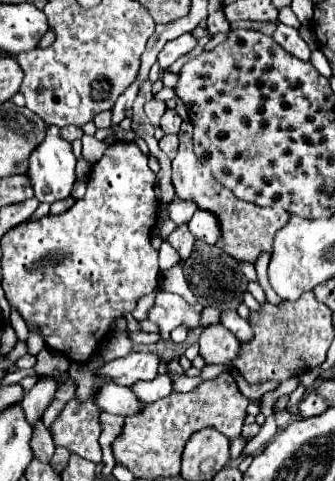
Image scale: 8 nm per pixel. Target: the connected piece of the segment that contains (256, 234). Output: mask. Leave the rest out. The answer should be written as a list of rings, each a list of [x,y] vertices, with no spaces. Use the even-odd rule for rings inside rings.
[[[184,121],[182,129],[178,133],[180,147],[176,157],[172,159],[172,183],[176,189],[178,199],[182,201],[194,201],[198,209],[216,213],[216,219],[220,221],[220,241],[216,241],[216,247],[222,249],[226,255],[230,255],[236,261],[256,263],[262,253],[272,253],[272,241],[274,235],[288,223],[288,213],[284,209],[274,207],[258,207],[254,203],[242,201],[230,193],[224,185],[220,185],[208,167],[200,165],[200,161],[194,155],[192,149],[192,123]]]

